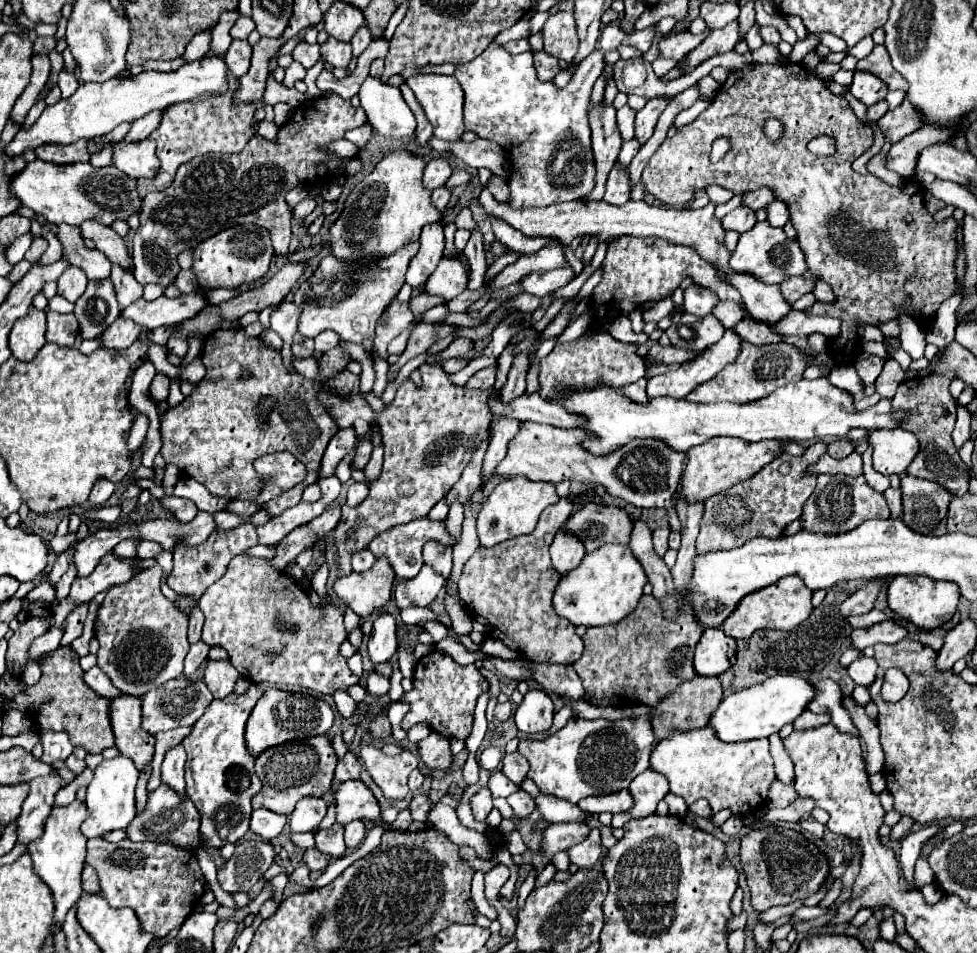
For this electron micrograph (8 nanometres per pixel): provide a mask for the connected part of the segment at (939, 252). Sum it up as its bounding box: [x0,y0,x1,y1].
[641,64,955,364]

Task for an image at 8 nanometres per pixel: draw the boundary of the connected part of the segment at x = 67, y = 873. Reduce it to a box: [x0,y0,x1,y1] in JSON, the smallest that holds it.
[27,800,87,928]

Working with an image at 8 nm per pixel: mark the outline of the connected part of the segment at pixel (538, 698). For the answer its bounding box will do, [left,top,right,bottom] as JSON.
[515,690,553,734]

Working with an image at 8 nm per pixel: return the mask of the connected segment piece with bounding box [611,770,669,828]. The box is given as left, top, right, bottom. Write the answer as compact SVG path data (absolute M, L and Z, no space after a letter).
M645 770L639 776L635 776L635 780L629 786L629 792L631 792L635 804L631 810L621 812L619 816L613 816L613 822L611 822L613 828L625 826L629 820L645 818L645 816L653 814L657 808L657 802L669 792L667 778L655 770Z

